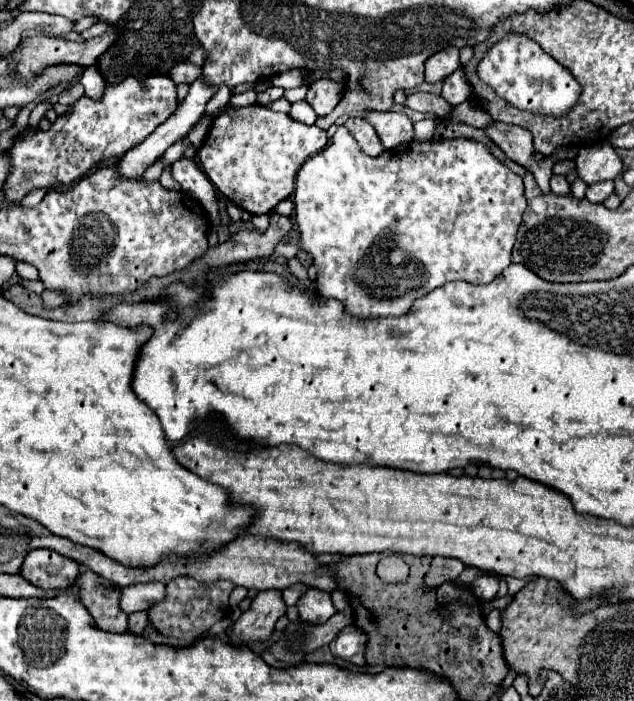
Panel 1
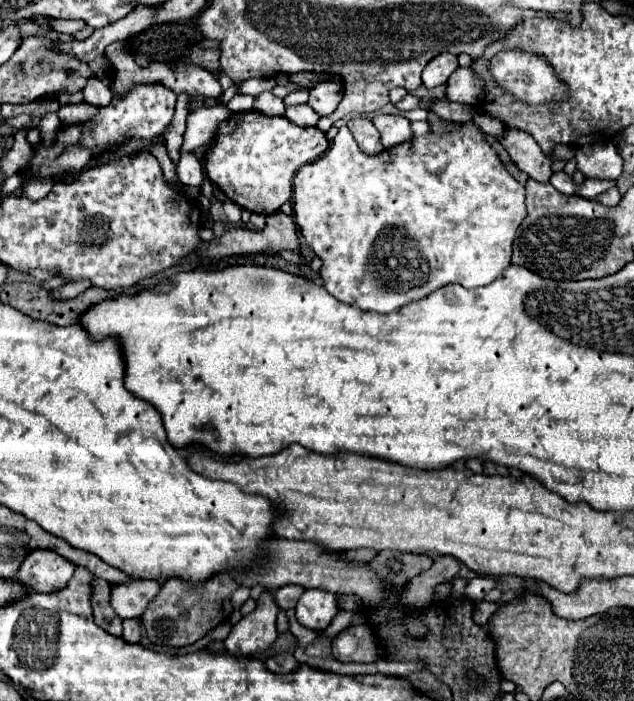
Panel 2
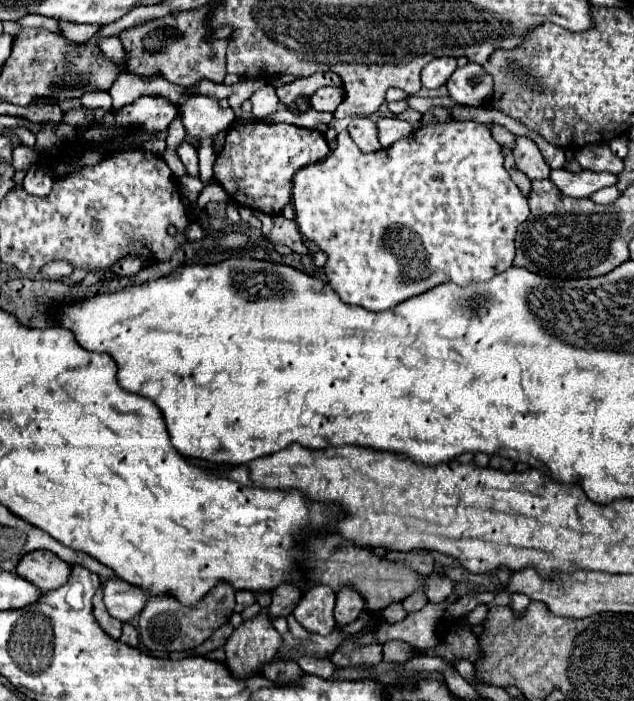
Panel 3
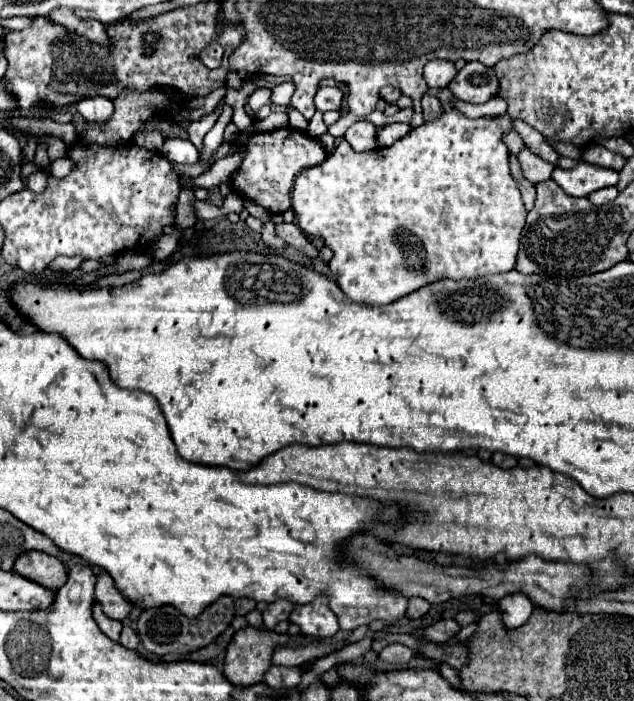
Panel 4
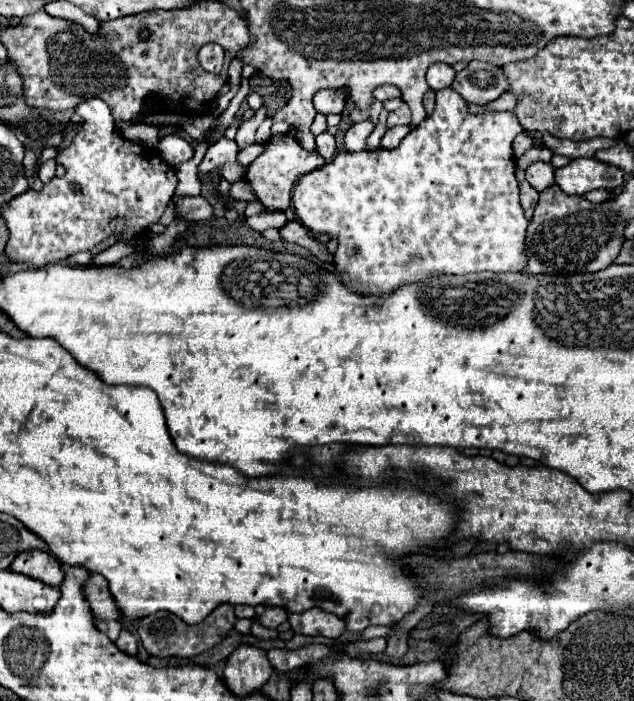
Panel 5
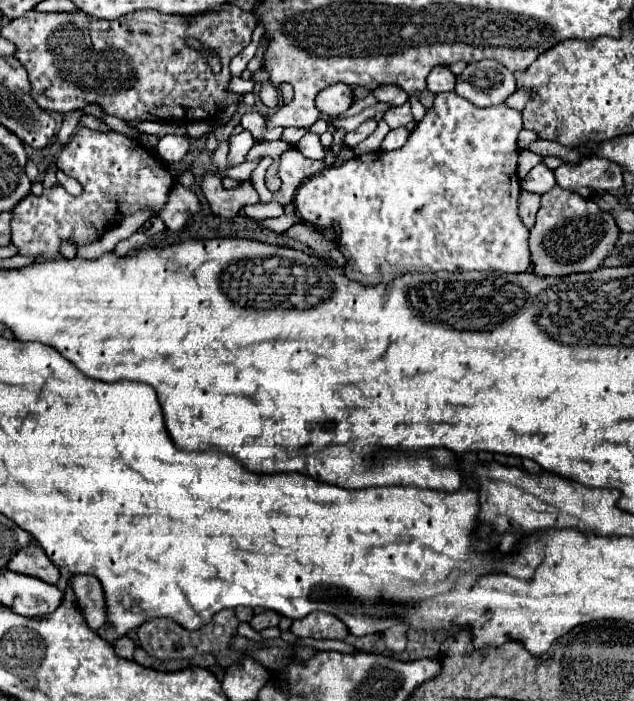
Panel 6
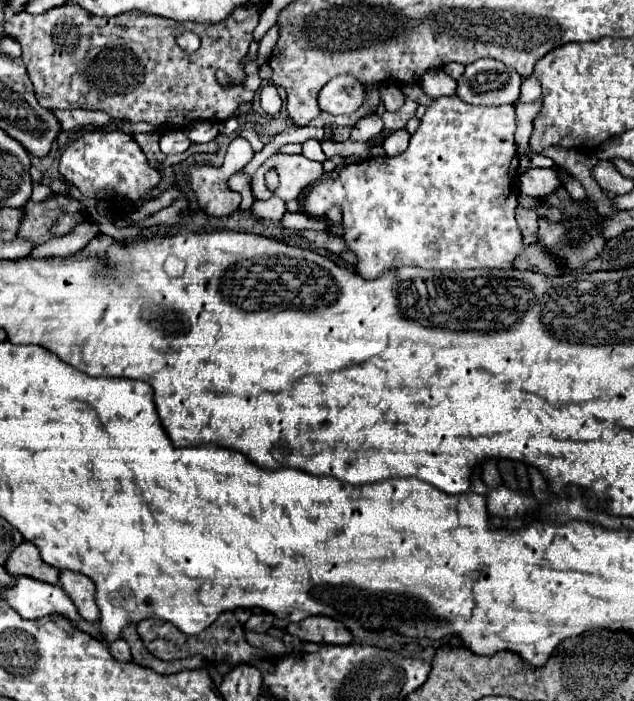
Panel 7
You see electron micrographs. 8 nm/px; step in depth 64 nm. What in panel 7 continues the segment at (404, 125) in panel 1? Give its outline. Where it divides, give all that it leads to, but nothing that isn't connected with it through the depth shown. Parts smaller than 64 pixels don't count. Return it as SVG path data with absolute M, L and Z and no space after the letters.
M400 128L400 130L392 132L392 134L382 142L382 148L384 148L384 152L386 152L388 156L396 156L396 154L400 154L400 152L404 152L404 150L408 148L408 140L410 140L410 134L408 134L404 128Z

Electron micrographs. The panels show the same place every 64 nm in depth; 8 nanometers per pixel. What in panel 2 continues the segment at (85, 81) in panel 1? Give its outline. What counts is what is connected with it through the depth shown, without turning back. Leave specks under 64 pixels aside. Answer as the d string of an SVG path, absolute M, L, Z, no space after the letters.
M90 76L84 88L84 102L92 104L92 106L104 106L112 100L112 92L110 86L98 78L98 76Z

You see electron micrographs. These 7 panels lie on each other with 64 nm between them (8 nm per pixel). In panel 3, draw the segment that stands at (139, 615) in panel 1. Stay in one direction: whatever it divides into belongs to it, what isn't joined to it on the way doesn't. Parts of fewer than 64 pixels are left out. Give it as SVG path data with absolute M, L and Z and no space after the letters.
M126 622L124 628L122 628L120 640L122 640L124 644L128 644L128 646L138 646L138 630L136 630L132 624Z

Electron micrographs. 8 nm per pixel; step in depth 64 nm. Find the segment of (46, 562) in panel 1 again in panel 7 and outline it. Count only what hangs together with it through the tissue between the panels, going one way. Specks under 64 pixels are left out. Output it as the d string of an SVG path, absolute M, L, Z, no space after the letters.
M22 542L6 560L6 570L12 576L30 576L48 584L58 584L60 572L40 560L40 550L32 542Z

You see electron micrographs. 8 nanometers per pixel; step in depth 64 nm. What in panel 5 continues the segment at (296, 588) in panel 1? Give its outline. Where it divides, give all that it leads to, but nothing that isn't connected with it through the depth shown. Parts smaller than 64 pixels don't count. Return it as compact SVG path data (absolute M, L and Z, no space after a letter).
M268 606L264 610L264 614L260 616L260 622L266 628L276 628L276 626L280 626L286 620L288 620L288 610L284 610L284 606Z

